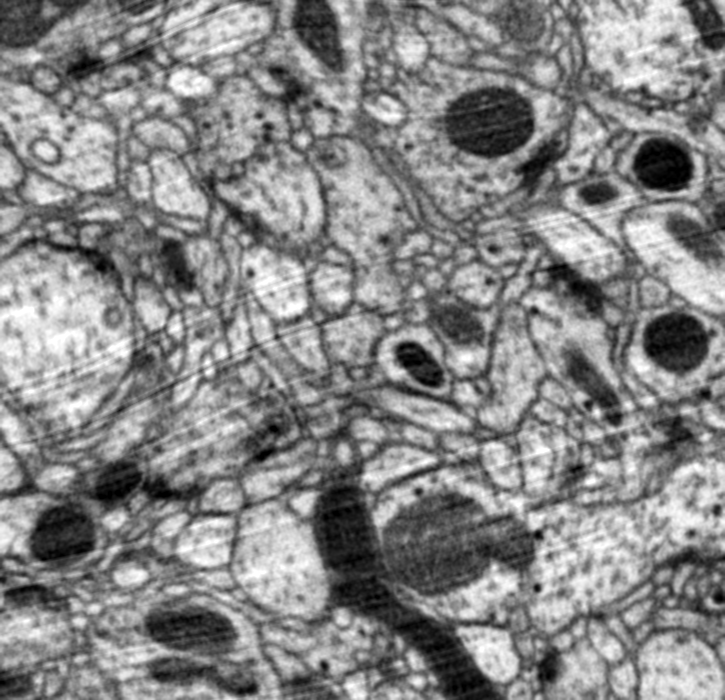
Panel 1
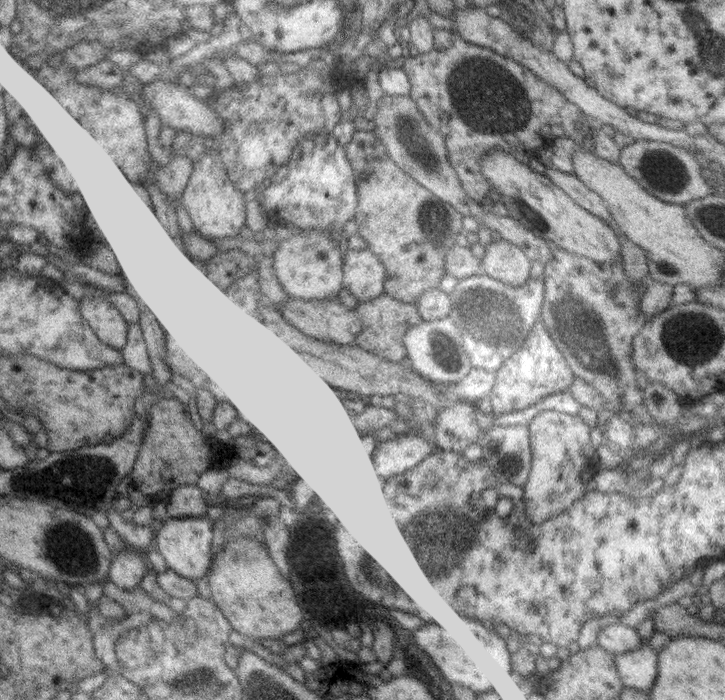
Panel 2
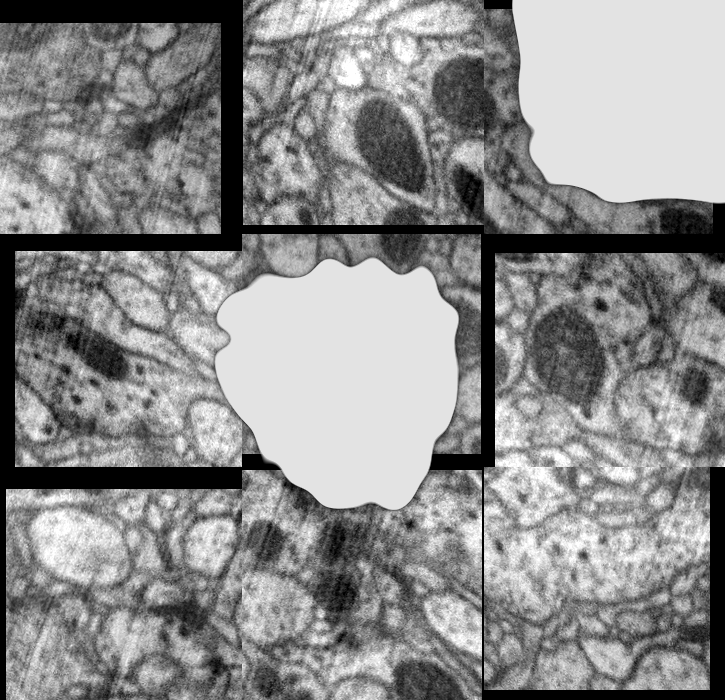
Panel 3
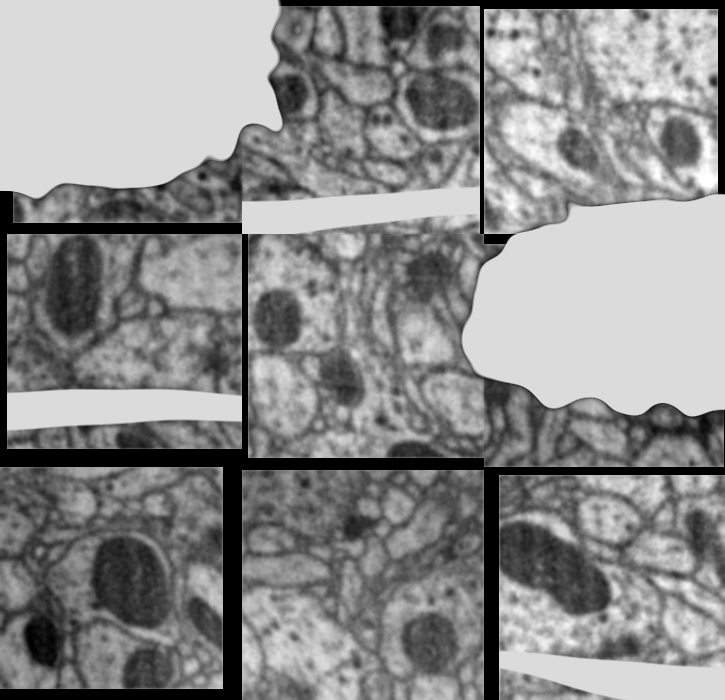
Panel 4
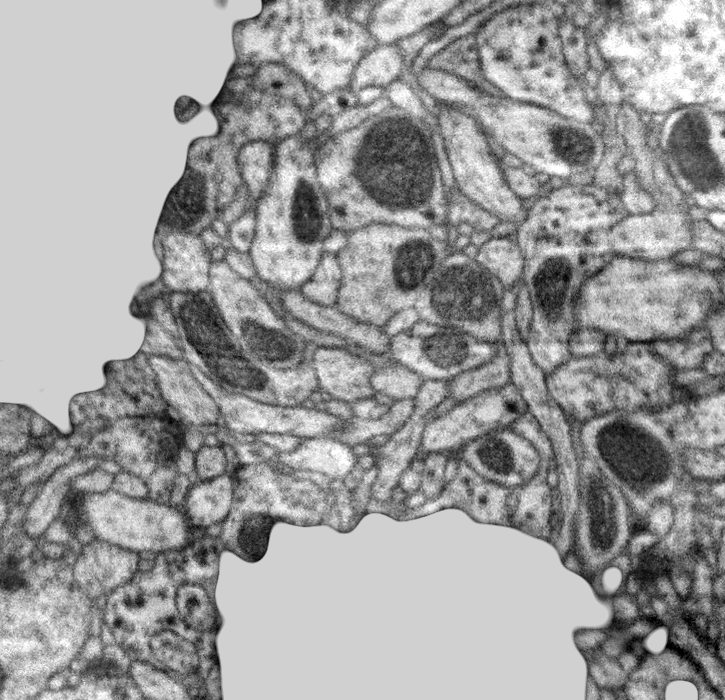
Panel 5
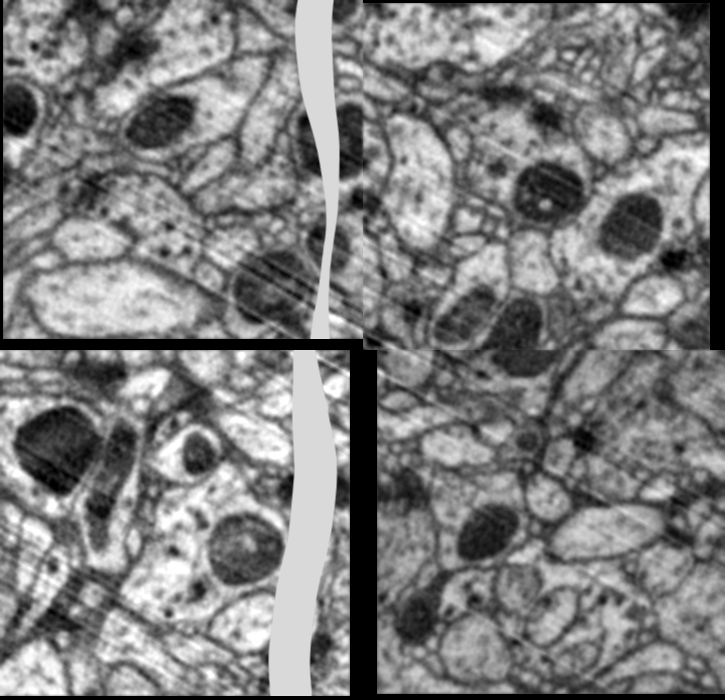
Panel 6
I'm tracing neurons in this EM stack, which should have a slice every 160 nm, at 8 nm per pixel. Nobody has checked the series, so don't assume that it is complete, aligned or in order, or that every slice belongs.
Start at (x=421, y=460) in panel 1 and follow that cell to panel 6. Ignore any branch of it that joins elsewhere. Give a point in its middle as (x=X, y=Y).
(x=455, y=446)

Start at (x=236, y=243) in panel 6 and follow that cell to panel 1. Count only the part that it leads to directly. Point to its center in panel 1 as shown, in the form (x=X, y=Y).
(x=476, y=283)

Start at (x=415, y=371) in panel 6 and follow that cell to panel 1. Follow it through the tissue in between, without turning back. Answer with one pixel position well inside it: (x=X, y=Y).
(x=348, y=338)

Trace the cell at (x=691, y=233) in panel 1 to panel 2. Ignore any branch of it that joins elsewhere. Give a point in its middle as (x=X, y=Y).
(x=677, y=256)

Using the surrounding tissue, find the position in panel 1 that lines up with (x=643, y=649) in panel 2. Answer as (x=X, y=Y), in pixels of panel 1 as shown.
(x=624, y=646)

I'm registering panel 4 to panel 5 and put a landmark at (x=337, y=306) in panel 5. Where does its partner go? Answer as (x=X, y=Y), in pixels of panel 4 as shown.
(x=332, y=51)

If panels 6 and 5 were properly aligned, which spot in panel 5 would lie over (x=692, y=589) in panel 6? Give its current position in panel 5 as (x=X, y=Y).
(x=72, y=588)

